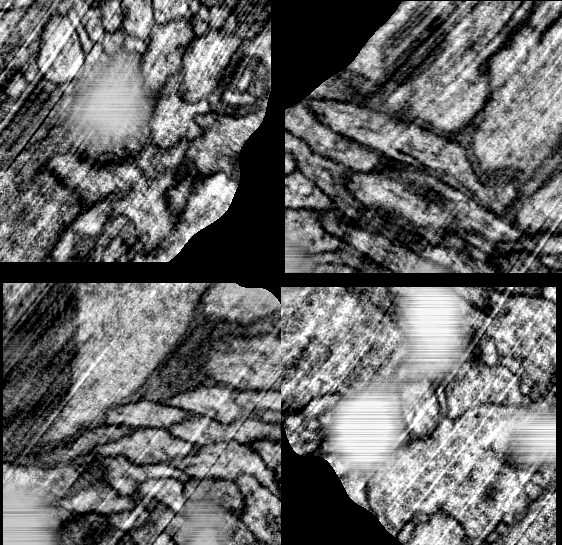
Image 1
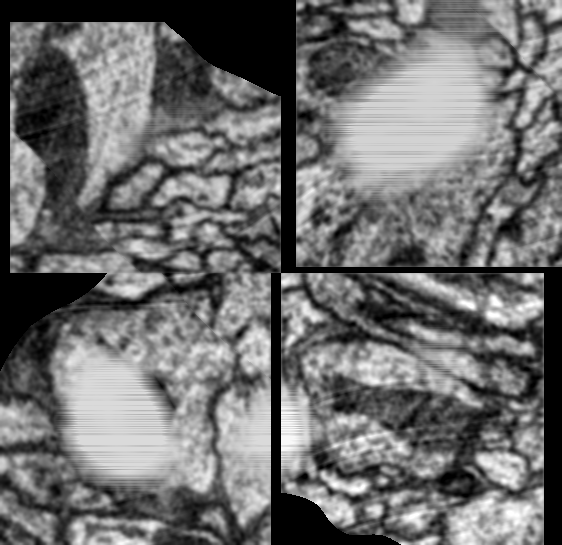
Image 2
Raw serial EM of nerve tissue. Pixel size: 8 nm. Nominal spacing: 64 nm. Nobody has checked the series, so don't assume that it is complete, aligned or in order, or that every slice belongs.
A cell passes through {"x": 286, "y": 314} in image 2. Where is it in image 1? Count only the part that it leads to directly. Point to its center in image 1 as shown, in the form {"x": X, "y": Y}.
{"x": 304, "y": 229}

